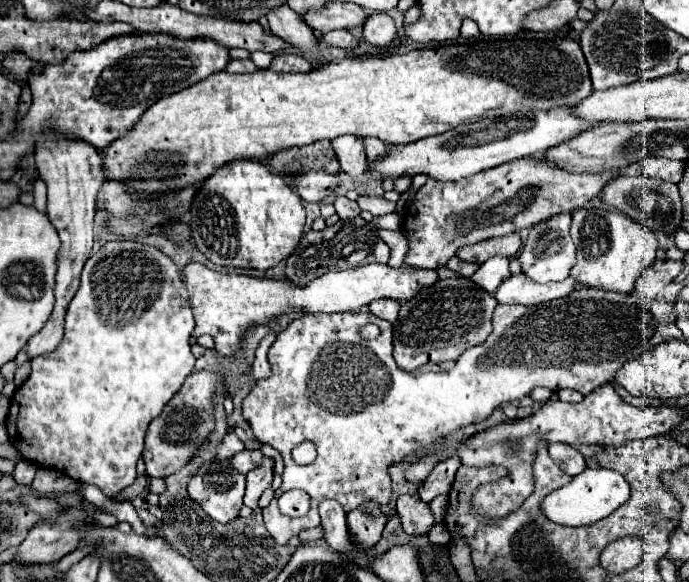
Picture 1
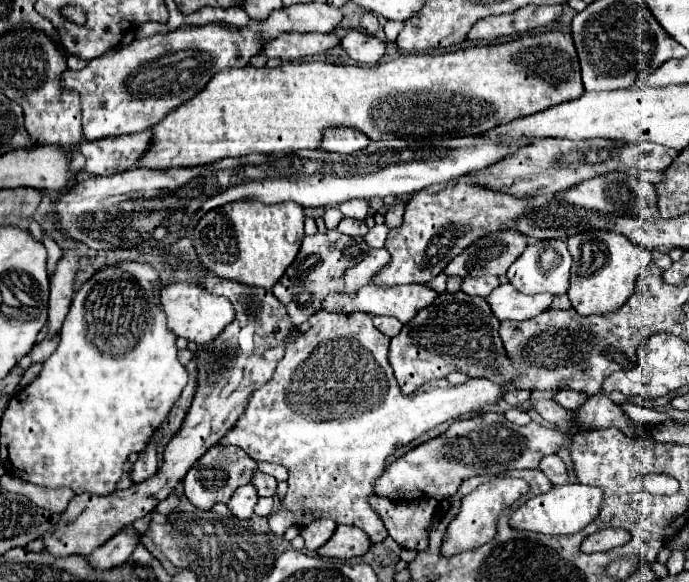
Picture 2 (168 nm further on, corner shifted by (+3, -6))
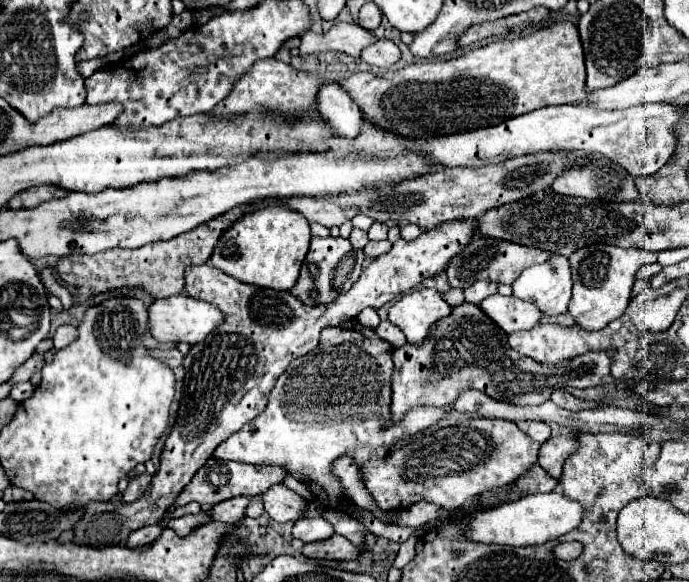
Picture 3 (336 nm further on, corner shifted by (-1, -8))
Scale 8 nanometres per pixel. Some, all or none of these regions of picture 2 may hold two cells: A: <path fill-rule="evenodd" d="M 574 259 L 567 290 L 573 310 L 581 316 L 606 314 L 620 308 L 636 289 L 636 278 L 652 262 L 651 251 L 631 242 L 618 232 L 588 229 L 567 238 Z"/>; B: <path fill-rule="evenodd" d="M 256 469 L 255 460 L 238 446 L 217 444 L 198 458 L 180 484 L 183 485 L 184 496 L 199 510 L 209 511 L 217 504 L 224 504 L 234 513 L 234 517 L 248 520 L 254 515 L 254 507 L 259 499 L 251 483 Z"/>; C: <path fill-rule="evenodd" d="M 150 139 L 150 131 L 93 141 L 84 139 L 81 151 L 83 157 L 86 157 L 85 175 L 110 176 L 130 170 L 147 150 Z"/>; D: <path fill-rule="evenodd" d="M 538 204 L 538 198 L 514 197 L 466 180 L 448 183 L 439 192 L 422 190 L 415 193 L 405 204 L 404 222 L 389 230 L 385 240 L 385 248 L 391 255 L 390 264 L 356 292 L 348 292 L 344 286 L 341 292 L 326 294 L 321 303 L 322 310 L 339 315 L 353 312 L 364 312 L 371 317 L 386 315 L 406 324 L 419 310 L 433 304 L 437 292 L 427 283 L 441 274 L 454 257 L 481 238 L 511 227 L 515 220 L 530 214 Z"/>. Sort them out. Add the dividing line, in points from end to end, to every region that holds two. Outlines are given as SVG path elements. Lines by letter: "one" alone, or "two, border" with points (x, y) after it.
A: one
B: two, border (250, 483), (244, 483), (240, 486), (229, 498), (227, 505)
C: one
D: two, border (371, 281), (386, 286), (412, 282), (426, 284)

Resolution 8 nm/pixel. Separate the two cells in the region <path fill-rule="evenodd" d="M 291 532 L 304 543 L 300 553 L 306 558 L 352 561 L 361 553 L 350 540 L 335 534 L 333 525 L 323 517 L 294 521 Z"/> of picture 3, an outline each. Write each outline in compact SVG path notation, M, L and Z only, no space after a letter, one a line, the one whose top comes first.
M323 517L294 521L291 532L293 538L302 540L304 544L326 540L335 534L333 525Z
M334 534L326 540L304 544L300 553L310 559L352 561L356 560L361 552L350 540L342 535Z

